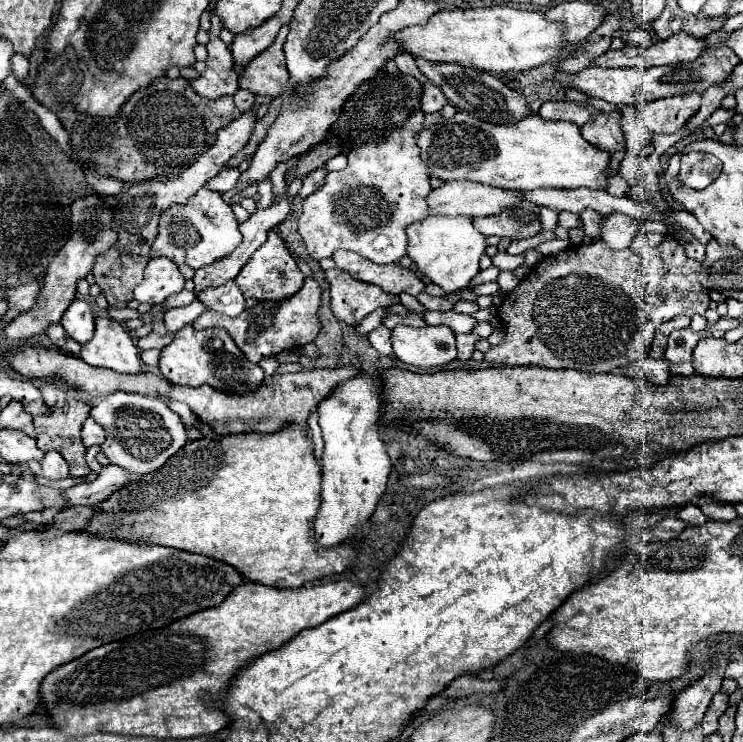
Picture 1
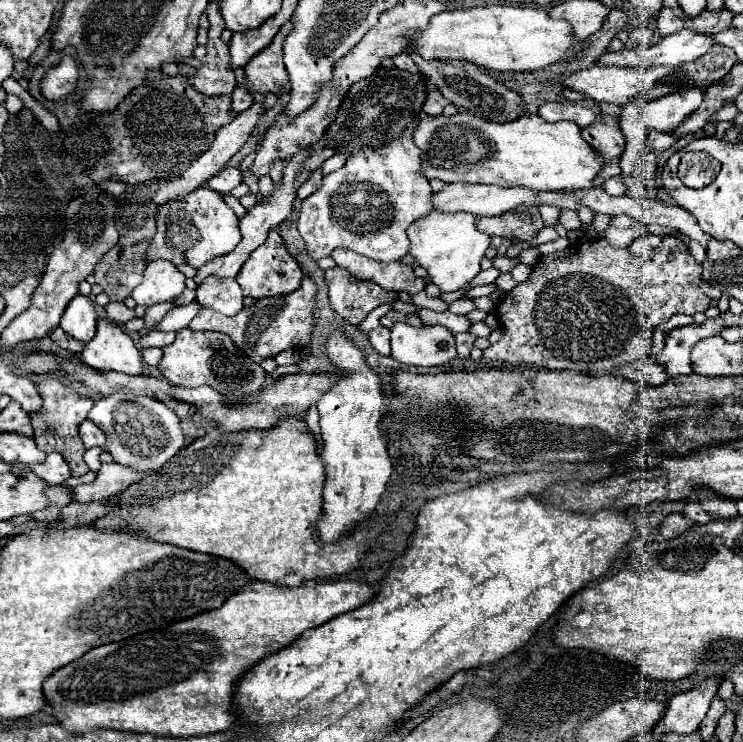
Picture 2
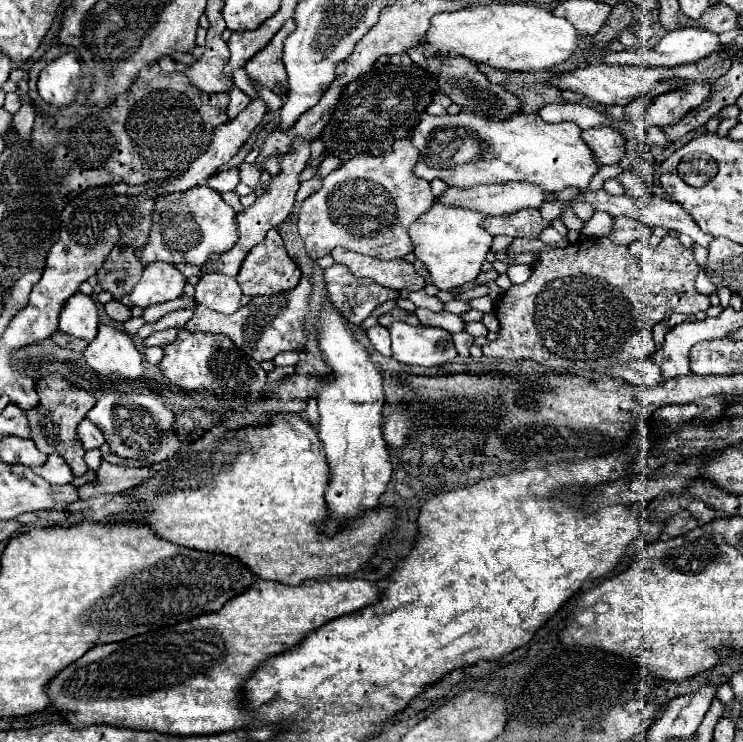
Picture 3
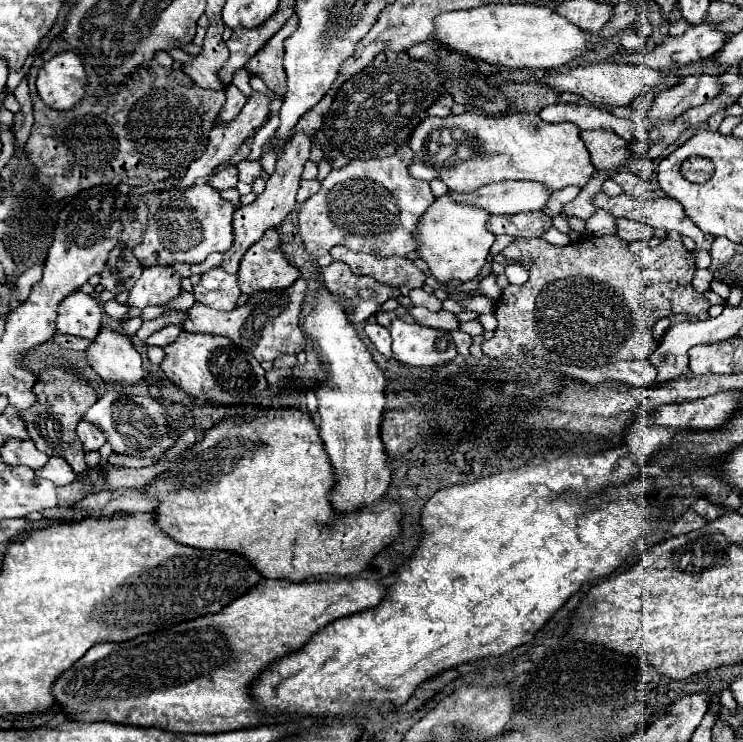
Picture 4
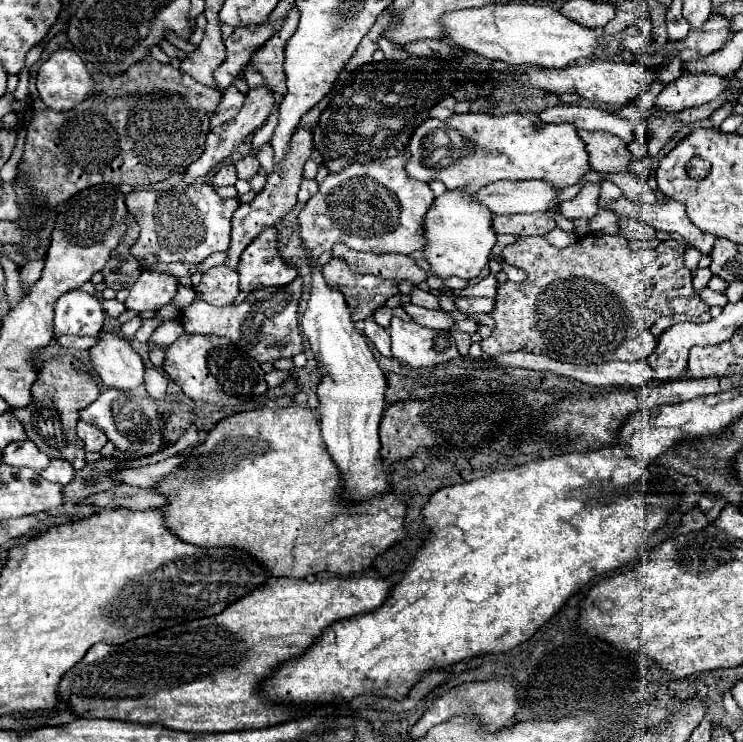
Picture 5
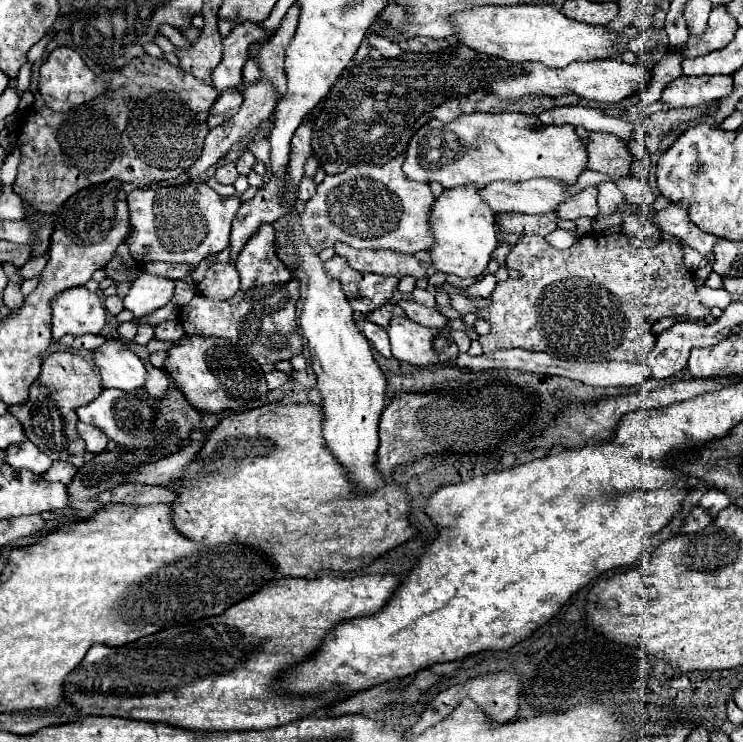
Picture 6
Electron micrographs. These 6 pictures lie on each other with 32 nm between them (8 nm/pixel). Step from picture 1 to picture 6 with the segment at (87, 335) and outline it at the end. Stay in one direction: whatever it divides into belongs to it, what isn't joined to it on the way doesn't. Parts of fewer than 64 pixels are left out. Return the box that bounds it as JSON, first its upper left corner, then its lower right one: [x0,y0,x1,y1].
[50,286,106,340]

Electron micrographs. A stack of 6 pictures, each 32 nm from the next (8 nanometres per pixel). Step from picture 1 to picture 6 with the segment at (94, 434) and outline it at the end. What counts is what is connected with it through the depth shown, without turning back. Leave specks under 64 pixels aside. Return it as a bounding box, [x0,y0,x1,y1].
[78,422,108,452]

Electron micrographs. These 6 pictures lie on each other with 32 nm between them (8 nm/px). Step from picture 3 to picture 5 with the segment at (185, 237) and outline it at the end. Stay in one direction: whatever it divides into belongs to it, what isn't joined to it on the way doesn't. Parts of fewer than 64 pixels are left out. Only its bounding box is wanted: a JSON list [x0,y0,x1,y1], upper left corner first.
[126,184,240,268]

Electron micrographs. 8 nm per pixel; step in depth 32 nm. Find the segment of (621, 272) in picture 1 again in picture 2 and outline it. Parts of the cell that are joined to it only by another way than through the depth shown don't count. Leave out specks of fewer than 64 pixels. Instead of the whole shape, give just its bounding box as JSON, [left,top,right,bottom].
[484,236,710,372]

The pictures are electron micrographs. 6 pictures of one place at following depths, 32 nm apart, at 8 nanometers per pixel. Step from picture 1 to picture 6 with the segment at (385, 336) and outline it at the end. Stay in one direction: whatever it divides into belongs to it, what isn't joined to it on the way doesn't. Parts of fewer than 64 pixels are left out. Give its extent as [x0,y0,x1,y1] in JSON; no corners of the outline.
[362,320,392,358]

